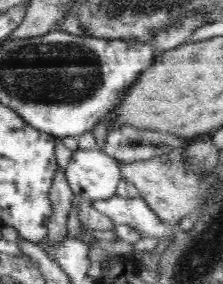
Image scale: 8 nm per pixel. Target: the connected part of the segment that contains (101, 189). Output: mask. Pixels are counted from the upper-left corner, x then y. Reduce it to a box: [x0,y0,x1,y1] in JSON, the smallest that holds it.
[65,148,122,202]

